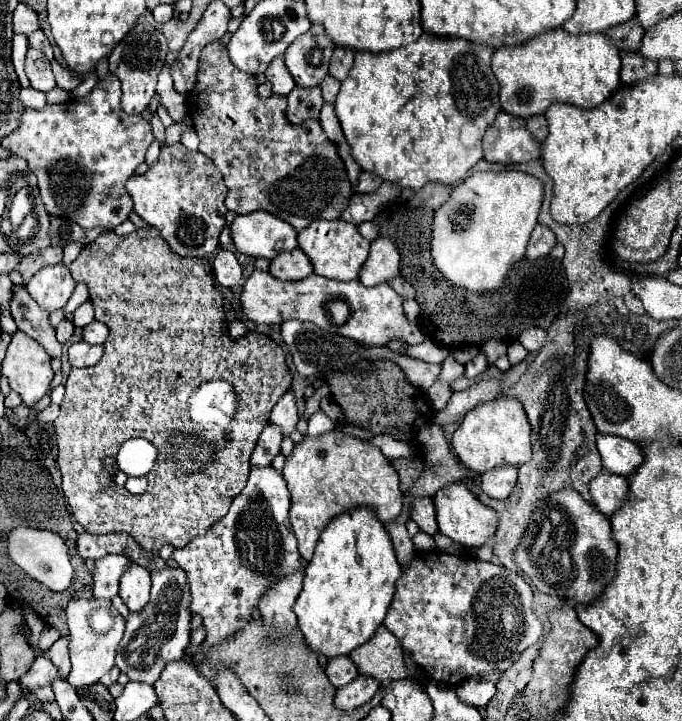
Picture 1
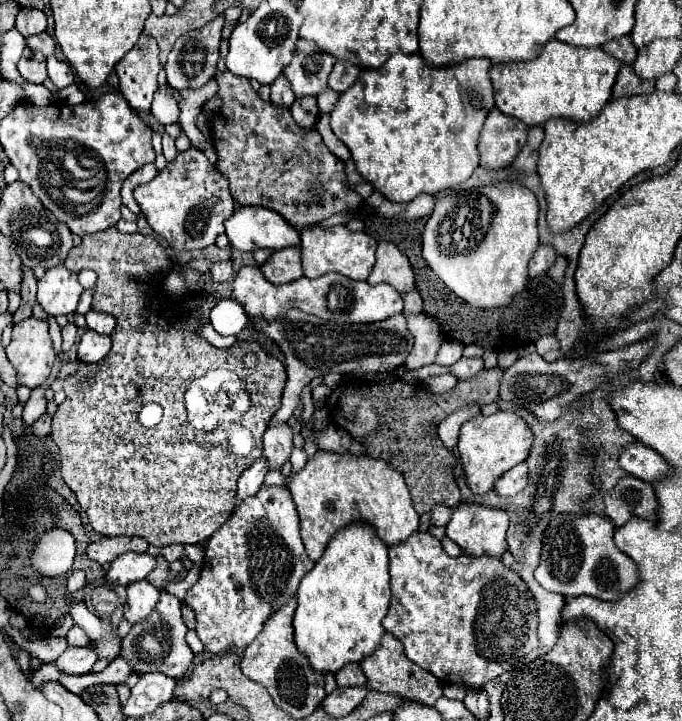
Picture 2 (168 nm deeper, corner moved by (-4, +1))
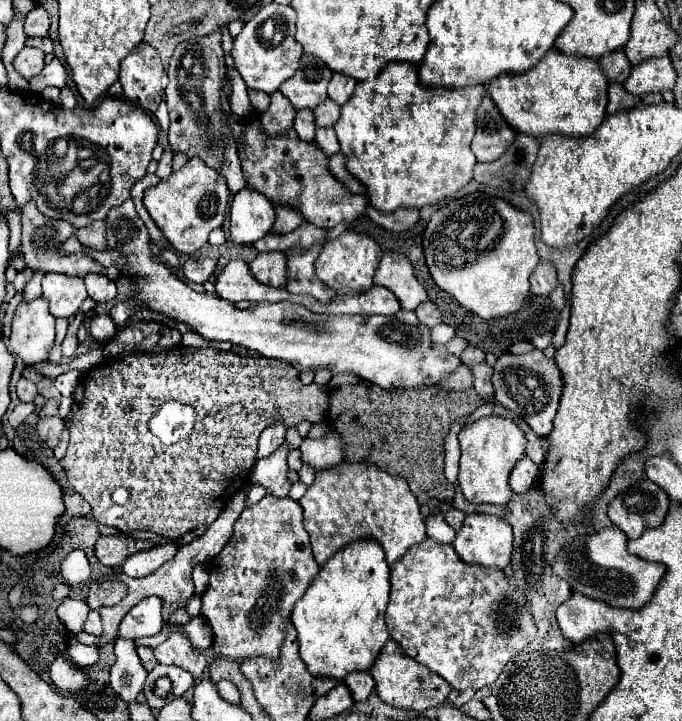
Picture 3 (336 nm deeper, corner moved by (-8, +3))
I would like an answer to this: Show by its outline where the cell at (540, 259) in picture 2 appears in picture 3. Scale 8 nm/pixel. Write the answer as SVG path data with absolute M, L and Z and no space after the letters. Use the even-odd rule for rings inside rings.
M541 262L537 266L537 270L533 272L533 276L531 276L531 292L535 296L545 298L545 296L549 296L549 292L555 286L557 286L557 272L555 272L555 268L551 264Z

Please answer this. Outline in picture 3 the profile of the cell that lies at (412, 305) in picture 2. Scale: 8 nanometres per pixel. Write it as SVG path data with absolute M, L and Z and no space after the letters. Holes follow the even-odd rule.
M425 302L425 304L421 304L417 310L415 310L415 314L417 314L417 318L421 320L421 324L425 324L425 326L429 326L429 328L433 328L433 326L437 326L437 324L441 324L443 322L443 316L441 316L441 312L439 312L439 308L433 304L433 302Z

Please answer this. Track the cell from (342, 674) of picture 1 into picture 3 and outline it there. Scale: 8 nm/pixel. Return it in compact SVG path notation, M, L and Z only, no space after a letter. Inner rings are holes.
M353 672L349 674L345 680L345 686L351 690L351 696L355 702L363 702L369 698L369 694L373 692L373 676L369 672Z

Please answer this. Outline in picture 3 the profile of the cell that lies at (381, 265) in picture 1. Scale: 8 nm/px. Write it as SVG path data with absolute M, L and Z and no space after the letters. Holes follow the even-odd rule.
M397 252L383 254L375 272L375 284L391 290L403 310L415 310L427 300L425 288L417 282L411 262Z

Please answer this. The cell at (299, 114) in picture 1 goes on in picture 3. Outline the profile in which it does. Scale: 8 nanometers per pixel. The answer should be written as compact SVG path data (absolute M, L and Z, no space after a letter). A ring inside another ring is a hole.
M301 110L295 116L295 132L303 142L311 142L315 136L315 124L313 124L313 112Z

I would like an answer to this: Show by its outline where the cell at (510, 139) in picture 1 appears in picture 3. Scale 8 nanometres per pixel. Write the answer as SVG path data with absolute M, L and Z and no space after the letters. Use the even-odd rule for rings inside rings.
M489 94L483 96L477 108L477 130L471 142L471 150L477 162L493 162L497 160L509 144L515 140L515 132L509 124L505 124L503 116L495 108Z

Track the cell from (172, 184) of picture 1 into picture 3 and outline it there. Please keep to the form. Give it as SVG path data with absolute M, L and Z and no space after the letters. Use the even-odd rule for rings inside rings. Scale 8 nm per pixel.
M195 156L181 170L173 172L169 180L161 180L157 186L145 190L143 204L169 244L177 252L191 254L207 242L211 230L221 228L229 206L229 188L223 176L205 166L203 160Z

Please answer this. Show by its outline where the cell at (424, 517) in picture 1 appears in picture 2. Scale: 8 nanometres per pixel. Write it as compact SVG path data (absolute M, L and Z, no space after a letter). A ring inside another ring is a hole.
M437 504L437 506L431 510L431 524L433 524L433 526L445 526L445 524L449 522L449 516L451 516L449 506Z

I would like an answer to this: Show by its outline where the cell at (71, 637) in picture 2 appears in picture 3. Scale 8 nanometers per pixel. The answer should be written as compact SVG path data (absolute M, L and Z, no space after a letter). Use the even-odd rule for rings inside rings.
M91 610L91 612L89 612L89 618L87 618L87 622L85 622L85 632L97 634L97 636L103 632L103 622L101 622L101 616L99 616L97 610Z

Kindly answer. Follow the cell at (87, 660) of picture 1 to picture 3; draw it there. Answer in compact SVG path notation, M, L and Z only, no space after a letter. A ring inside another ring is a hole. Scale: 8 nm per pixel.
M65 598L59 606L57 606L57 616L59 620L67 626L69 632L79 634L83 632L83 624L87 620L87 612L89 606L85 600L77 600L77 598Z

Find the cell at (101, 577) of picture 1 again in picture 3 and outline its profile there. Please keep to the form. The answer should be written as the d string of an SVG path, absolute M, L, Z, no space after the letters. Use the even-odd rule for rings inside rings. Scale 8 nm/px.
M163 544L145 552L137 552L137 556L129 556L129 560L125 560L123 572L131 578L149 576L155 570L159 570L165 562L169 562L175 554L177 554L175 544Z

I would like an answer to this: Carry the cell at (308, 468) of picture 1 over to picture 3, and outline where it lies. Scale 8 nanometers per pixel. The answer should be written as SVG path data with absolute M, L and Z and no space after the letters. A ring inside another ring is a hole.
M339 464L337 468L329 468L325 472L315 474L315 482L307 488L305 496L299 500L305 510L305 530L311 536L313 556L319 566L323 566L335 552L339 552L345 544L355 540L371 538L381 544L385 550L385 560L393 566L411 546L421 544L425 536L425 520L421 516L417 498L407 486L407 480L401 476L391 476L385 470L377 470L371 464Z

